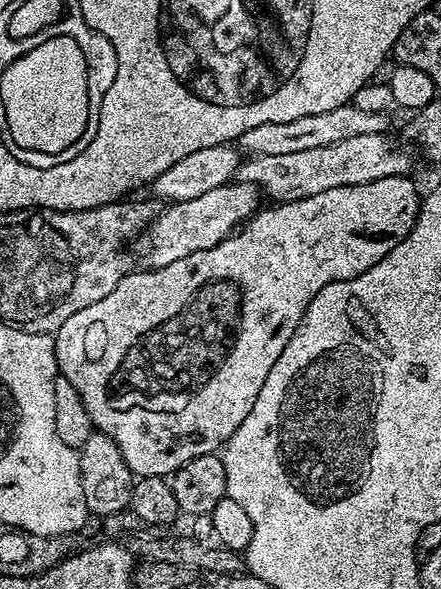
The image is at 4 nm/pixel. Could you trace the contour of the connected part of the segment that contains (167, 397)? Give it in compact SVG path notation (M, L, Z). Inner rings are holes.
M402 176L384 177L348 187L332 187L332 191L320 191L320 195L275 204L275 209L270 213L270 222L266 225L266 233L238 231L216 247L208 247L204 251L184 255L174 263L150 267L147 273L131 271L115 287L112 295L104 295L100 303L92 303L92 307L84 307L84 311L76 311L72 319L67 319L58 328L53 338L59 374L64 379L68 379L68 383L72 383L76 391L80 391L80 399L84 403L84 411L88 411L88 419L92 419L97 432L108 435L108 439L112 439L112 443L120 447L120 455L124 455L124 463L128 463L130 472L135 478L169 478L177 469L184 467L184 463L200 455L214 453L225 446L226 440L234 434L236 427L244 423L248 411L252 411L252 403L256 403L260 391L264 389L264 379L268 379L268 371L272 371L272 363L276 363L276 359L280 359L280 351L288 347L288 339L292 339L292 335L300 327L308 303L312 303L312 299L316 299L316 295L320 295L320 291L328 287L328 283L347 281L368 271L368 267L380 263L380 259L387 257L392 247L396 247L412 231L419 217L420 193L418 197L418 189L414 186L412 178Z

